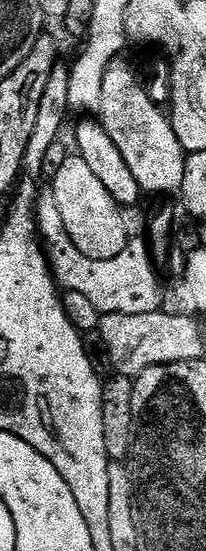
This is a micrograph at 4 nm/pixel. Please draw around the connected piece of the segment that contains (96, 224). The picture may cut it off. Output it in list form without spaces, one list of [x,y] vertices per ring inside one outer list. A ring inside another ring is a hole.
[[[77,153],[71,155],[71,159],[66,159],[59,165],[58,172],[54,175],[52,194],[56,201],[56,209],[60,209],[60,221],[64,221],[64,229],[68,233],[68,237],[76,245],[76,249],[80,249],[80,253],[84,253],[84,257],[89,259],[116,257],[126,248],[126,244],[132,238],[131,232],[126,232],[126,219],[122,216],[123,208],[115,202],[112,195],[105,189],[104,184],[92,173],[87,162],[82,160]]]

